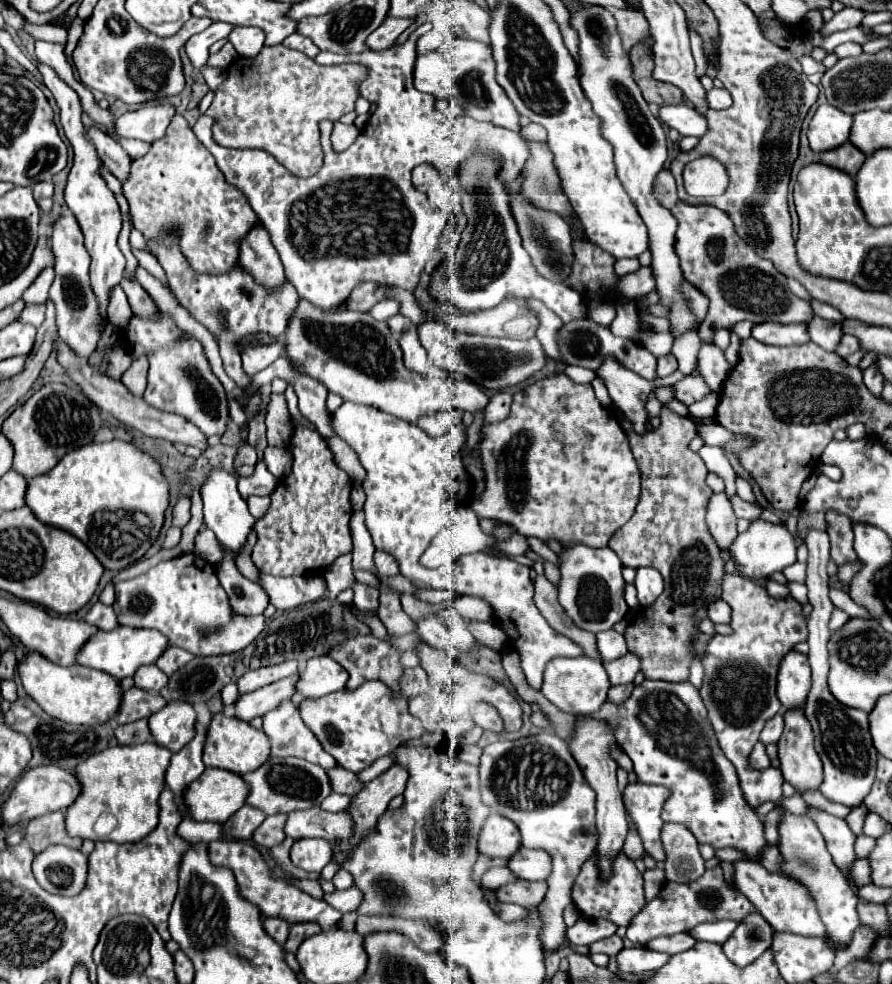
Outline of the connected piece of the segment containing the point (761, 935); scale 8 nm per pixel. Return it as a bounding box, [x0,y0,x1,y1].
[722,914,772,966]

